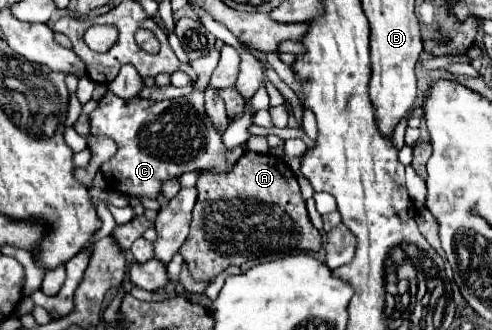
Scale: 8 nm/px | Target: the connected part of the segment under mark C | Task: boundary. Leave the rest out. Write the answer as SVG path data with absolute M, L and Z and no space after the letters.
M107 92L89 118L93 136L107 136L117 144L115 156L101 166L107 184L129 196L155 198L167 180L185 172L231 170L235 160L247 150L247 142L235 148L225 148L223 132L215 128L207 114L199 114L193 108L183 108L173 100L157 102L139 96L125 100L113 92Z

